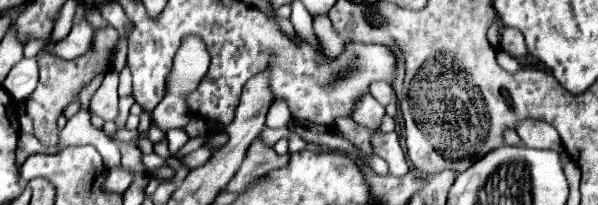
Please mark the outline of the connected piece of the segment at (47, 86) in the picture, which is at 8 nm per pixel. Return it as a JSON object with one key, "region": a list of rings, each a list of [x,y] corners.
{"region":[[[104,26],[104,28],[94,30],[92,46],[80,58],[64,60],[46,50],[38,52],[36,60],[38,60],[38,68],[40,68],[40,82],[38,82],[36,90],[24,100],[24,104],[26,104],[26,114],[30,116],[32,126],[34,126],[34,136],[40,140],[40,144],[58,142],[58,118],[62,116],[62,112],[68,104],[78,100],[82,88],[86,88],[94,80],[94,76],[106,74],[106,70],[110,70],[116,42],[118,42],[118,32],[112,26]]]}

